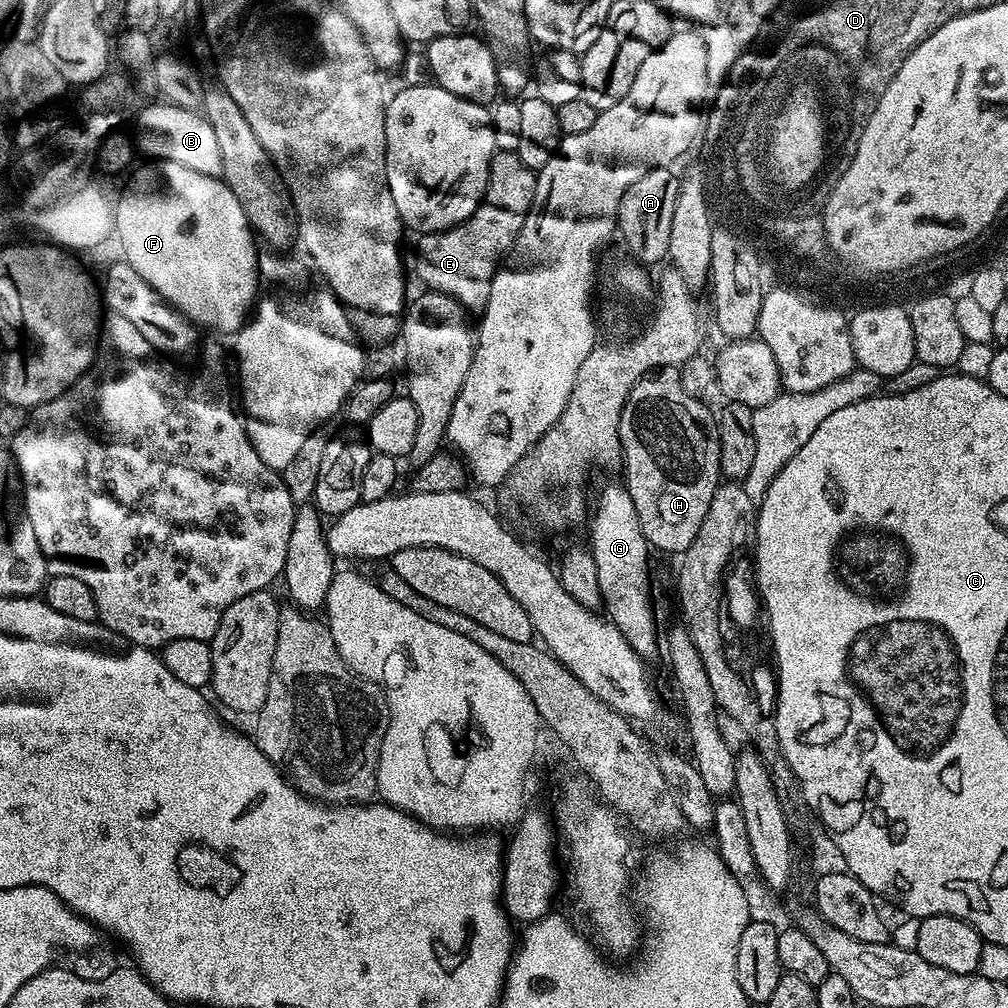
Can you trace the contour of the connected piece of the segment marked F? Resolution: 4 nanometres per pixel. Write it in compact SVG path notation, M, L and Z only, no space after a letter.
M160 162L152 167L156 168L142 169L129 182L128 189L120 196L120 201L117 199L114 204L114 236L115 239L120 239L120 248L124 251L124 254L122 254L123 259L128 261L130 266L150 284L153 290L158 292L165 303L176 308L194 325L204 330L205 328L213 328L216 332L229 332L229 334L239 332L242 325L244 325L244 321L248 319L253 311L258 299L256 287L261 287L262 284L260 271L256 265L258 240L248 224L246 214L242 210L242 202L238 202L238 198L234 198L234 190L230 190L230 186L226 186L219 176L198 174L198 170L189 170L187 166L178 166L174 162Z

